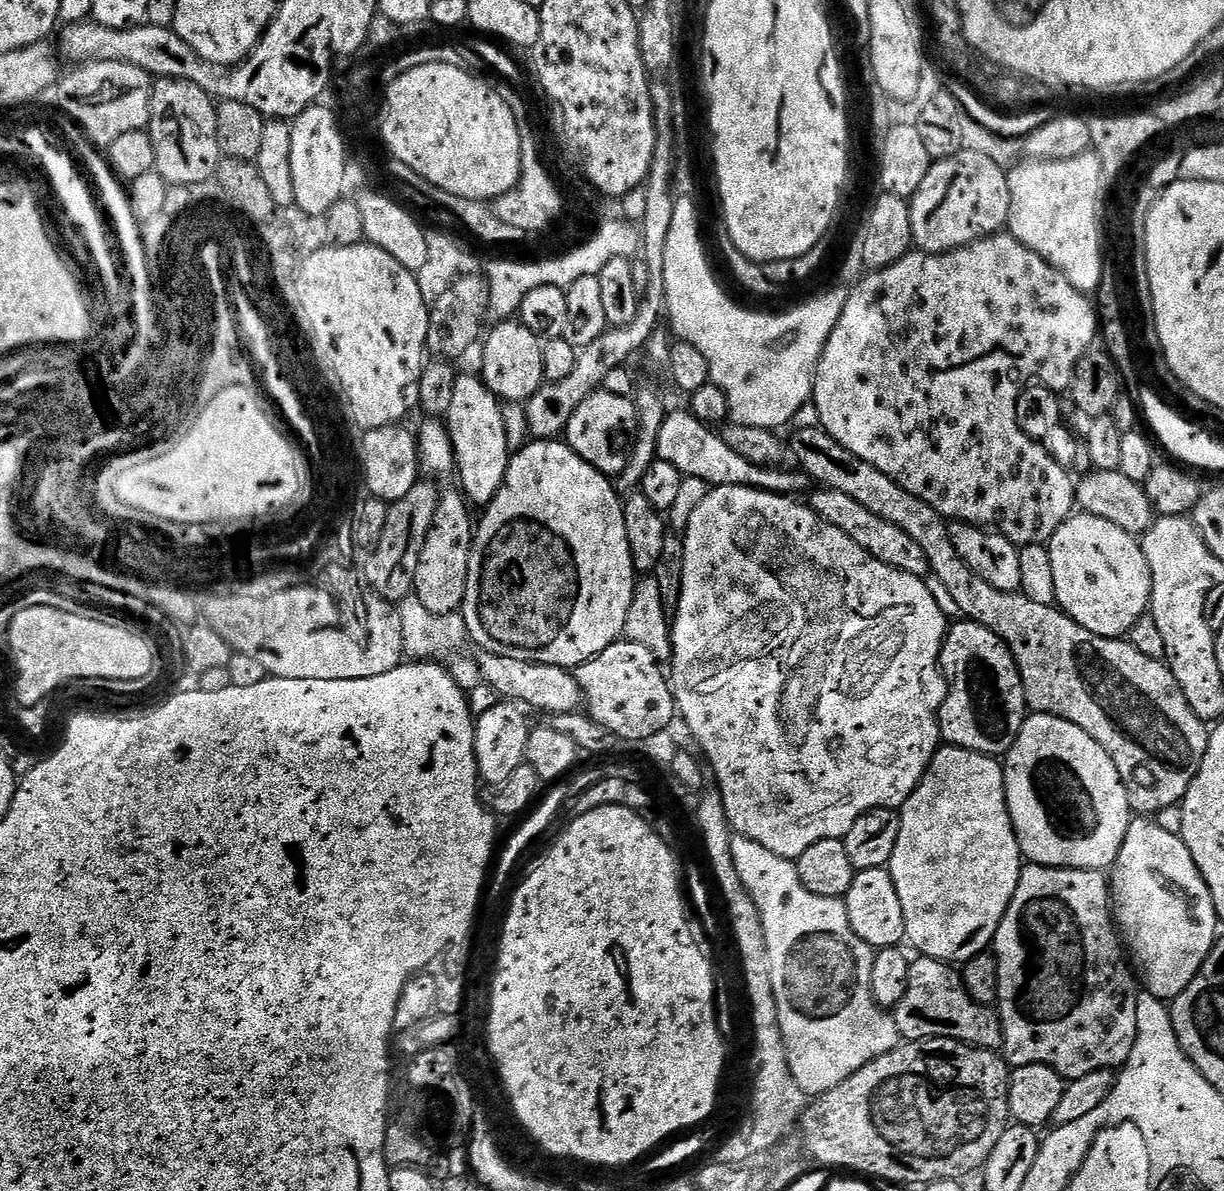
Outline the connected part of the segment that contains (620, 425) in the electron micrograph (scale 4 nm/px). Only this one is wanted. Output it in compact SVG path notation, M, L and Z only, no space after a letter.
M604 389L595 392L582 402L571 415L564 431L568 447L584 461L590 462L599 472L609 478L619 477L630 462L630 454L636 445L636 432L640 429L640 413L636 411L635 399L610 394Z

